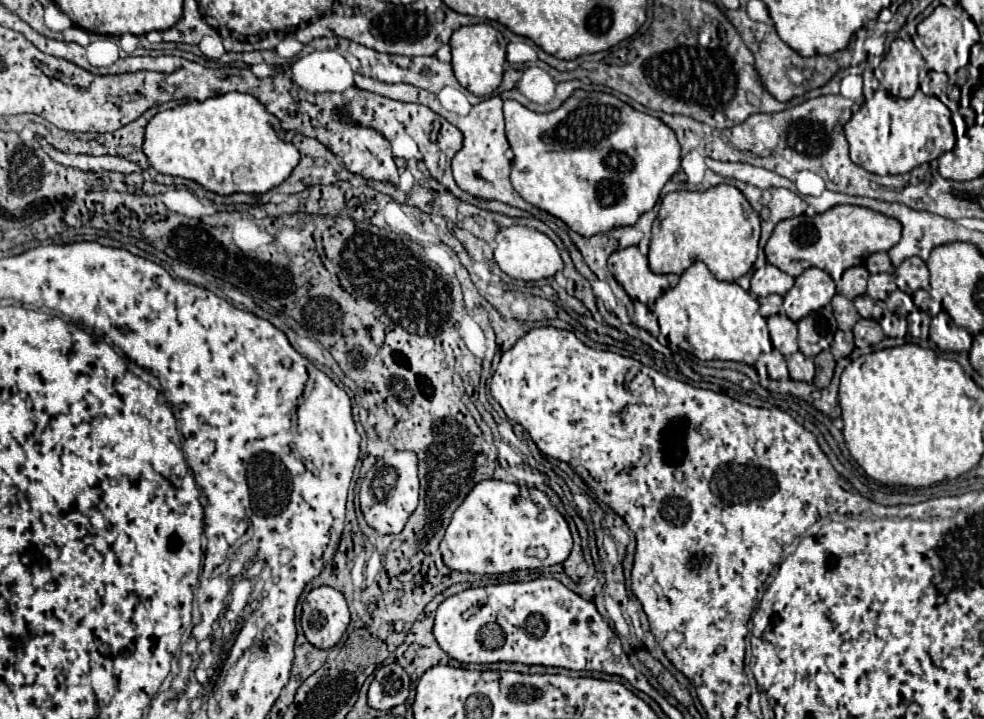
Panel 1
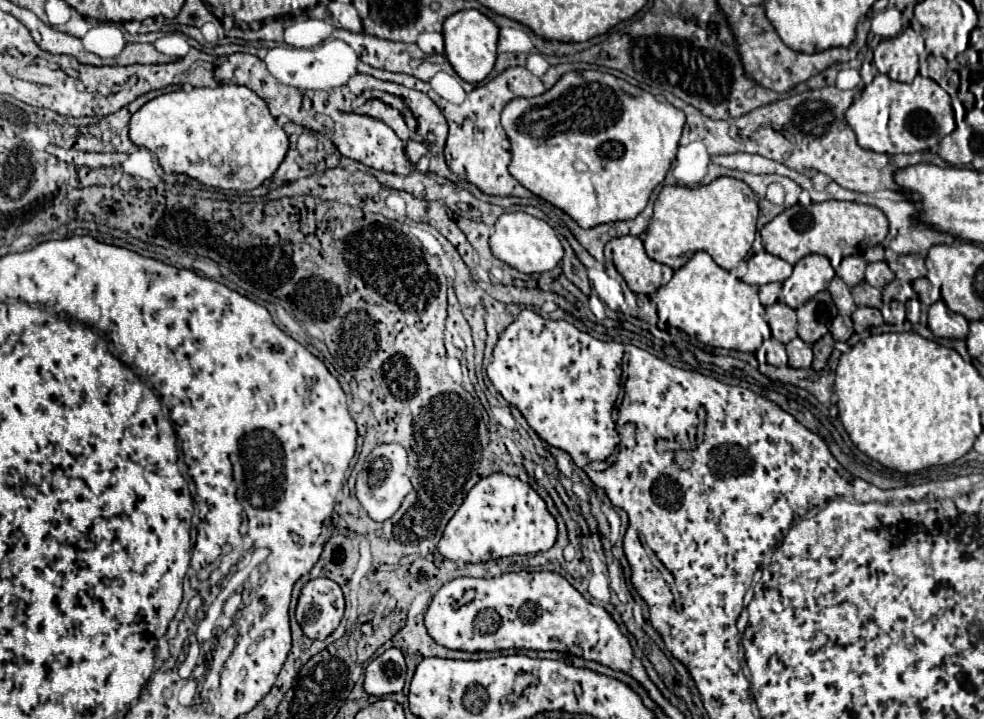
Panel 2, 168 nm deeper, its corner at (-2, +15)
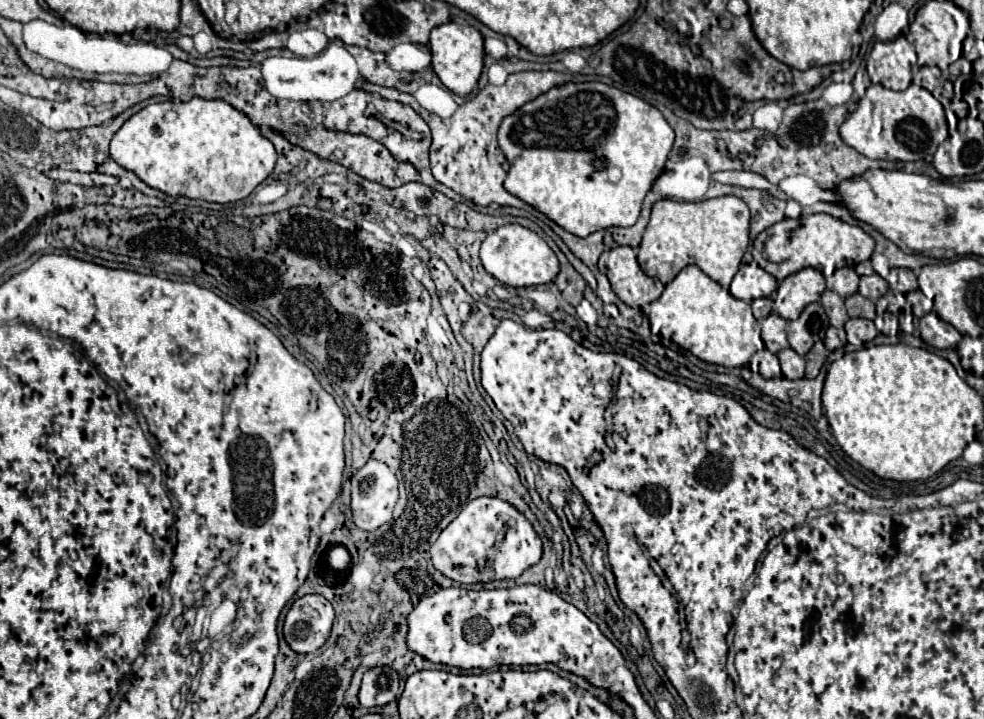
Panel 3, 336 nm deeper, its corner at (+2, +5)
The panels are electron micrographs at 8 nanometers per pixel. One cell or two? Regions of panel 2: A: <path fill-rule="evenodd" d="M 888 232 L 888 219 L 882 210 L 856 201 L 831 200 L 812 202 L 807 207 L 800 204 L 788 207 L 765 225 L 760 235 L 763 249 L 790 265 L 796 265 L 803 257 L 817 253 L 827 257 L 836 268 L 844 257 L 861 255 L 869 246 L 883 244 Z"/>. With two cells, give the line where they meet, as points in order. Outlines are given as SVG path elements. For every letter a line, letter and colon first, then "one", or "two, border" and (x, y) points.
A: one

